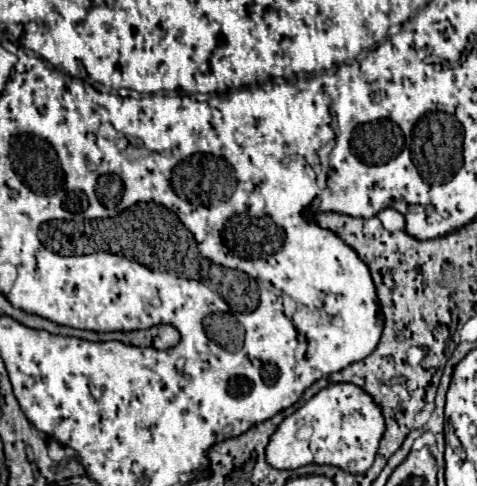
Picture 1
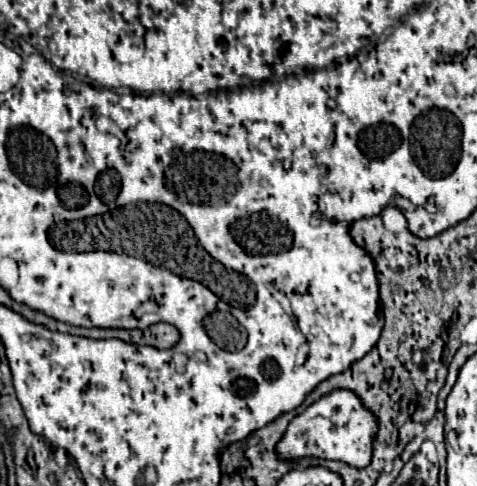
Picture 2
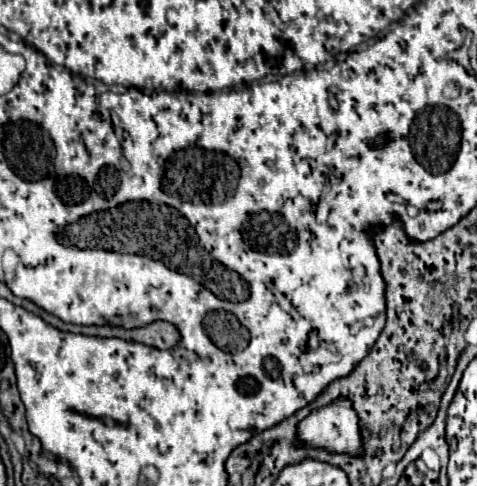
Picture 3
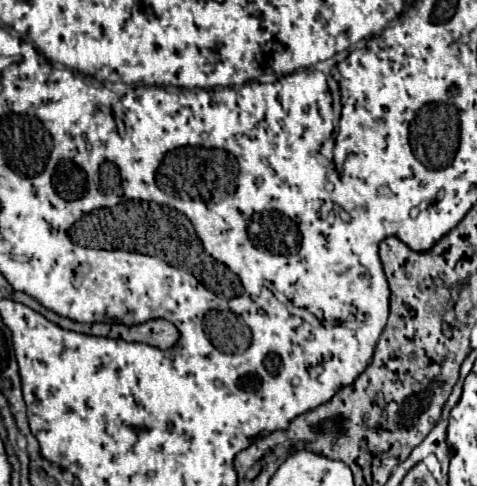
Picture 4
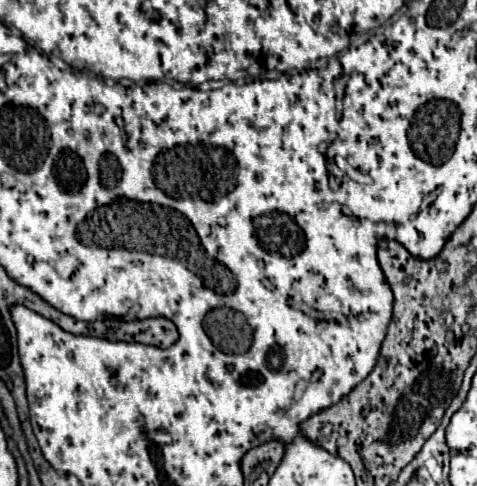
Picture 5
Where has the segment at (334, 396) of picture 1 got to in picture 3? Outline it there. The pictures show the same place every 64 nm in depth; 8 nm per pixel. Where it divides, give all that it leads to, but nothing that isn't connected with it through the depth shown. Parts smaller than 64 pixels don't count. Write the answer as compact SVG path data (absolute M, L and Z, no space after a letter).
M334 400L328 406L312 410L300 424L296 424L296 442L300 446L310 448L322 448L326 452L336 454L348 454L348 456L364 456L364 442L360 432L360 418L356 416L356 410L352 408L352 400Z

